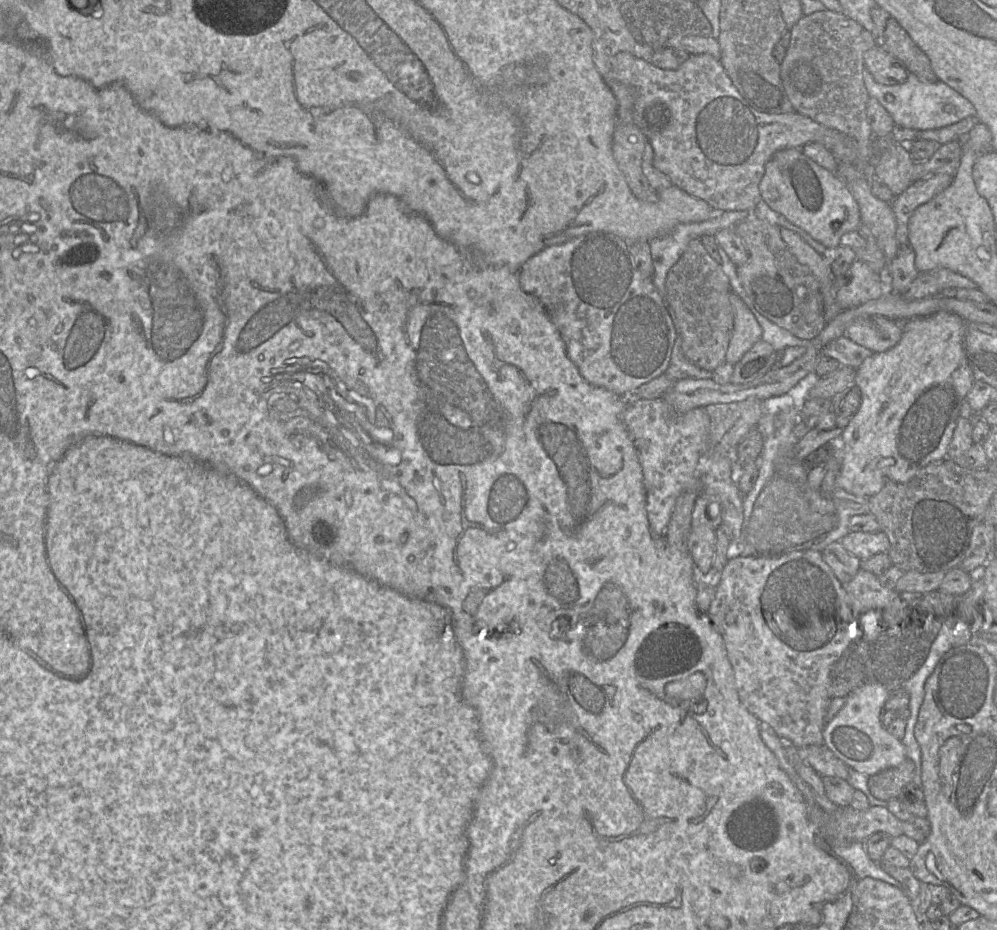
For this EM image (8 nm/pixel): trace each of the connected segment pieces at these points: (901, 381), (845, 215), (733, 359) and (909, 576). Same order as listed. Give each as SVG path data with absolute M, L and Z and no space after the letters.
M938 311L902 324L900 341L885 352L873 353L856 370L855 384L861 392L857 412L844 423L841 433L843 460L836 487L857 496L871 497L887 483L911 480L928 464L946 458L961 405L975 379L964 348L966 323L957 314Z
M801 148L777 151L765 166L759 183L762 200L774 211L807 232L826 248L840 246L843 234L861 224L859 205L846 183L833 172L804 155Z
M732 290L730 303L734 312L734 324L726 361L734 365L757 341L762 339L762 328L751 310Z
M905 572L895 589L897 596L928 596L942 594L946 573Z

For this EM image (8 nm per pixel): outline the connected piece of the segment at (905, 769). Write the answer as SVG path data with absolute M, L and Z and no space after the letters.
M906 758L895 767L869 776L867 786L874 798L888 802L898 799L901 790L913 781L914 774L915 765Z

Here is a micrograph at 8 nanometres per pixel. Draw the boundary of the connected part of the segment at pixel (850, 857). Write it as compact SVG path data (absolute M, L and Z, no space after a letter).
M854 842L847 845L831 845L830 847L837 856L848 864L857 879L875 878L901 889L901 884L896 879L887 874L879 863L869 858L864 843Z

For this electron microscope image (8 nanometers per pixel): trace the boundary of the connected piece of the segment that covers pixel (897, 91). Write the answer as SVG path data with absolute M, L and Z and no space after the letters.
M866 67L863 77L869 96L876 98L881 103L896 125L917 131L932 130L976 115L976 109L968 99L940 80L934 83L924 82L913 73L908 72L908 78L904 83L883 85L875 81Z

